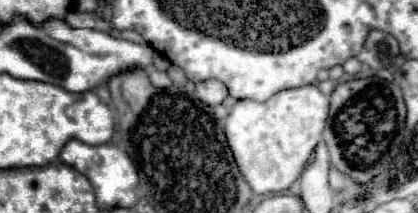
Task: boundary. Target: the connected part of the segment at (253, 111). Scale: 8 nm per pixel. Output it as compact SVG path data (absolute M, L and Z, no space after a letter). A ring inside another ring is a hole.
M314 84L282 90L262 104L254 100L238 100L234 104L224 132L242 176L256 194L284 192L302 176L316 144L322 140L328 104L330 98Z

